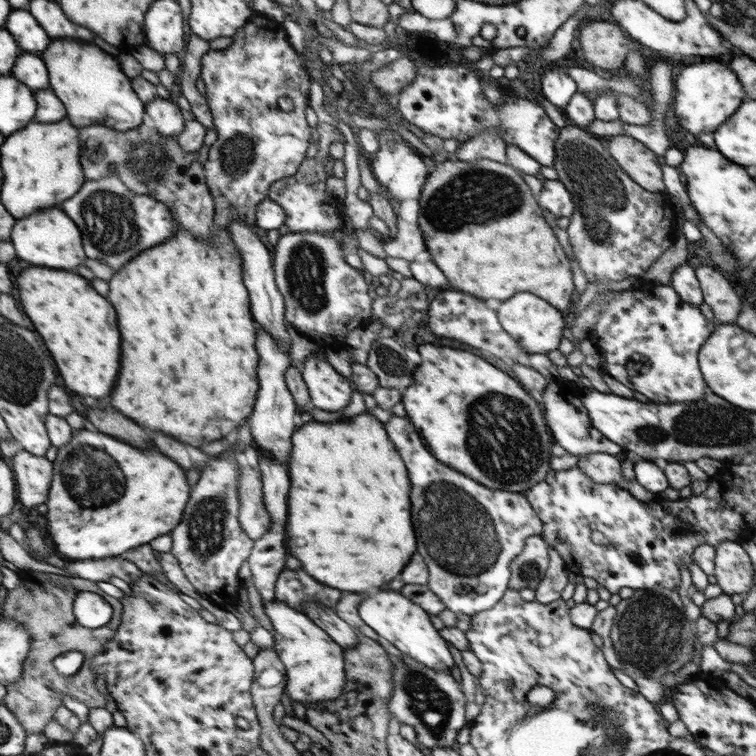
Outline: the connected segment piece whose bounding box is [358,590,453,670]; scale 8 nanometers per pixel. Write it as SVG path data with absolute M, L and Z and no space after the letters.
M381 590L371 598L363 598L359 604L359 618L379 635L385 638L407 657L411 657L423 665L435 670L447 670L453 666L449 656L447 642L437 634L437 630L429 624L427 612L417 604L407 600L395 590Z

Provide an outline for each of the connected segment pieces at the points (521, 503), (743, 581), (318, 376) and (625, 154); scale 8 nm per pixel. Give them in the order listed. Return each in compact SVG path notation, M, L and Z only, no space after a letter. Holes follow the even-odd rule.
M393 414L383 426L387 426L387 434L391 434L391 442L395 442L395 450L403 454L403 462L407 462L407 474L411 474L411 510L415 510L415 530L419 530L417 552L421 554L429 570L427 588L453 614L469 616L491 609L505 596L509 580L509 570L505 568L509 560L521 552L525 538L541 534L542 524L538 515L523 494L489 490L473 482L473 479L469 480L463 474L437 462L421 444L421 438L415 434L415 428L405 416ZM437 502L443 502L443 512L437 506Z
M722 541L715 546L713 574L722 594L747 593L751 582L751 564L747 554L735 541Z
M309 354L303 361L302 375L310 390L311 404L319 410L341 410L351 396L351 388L345 377L339 374L324 358Z
M615 135L607 138L611 158L615 159L626 174L634 180L643 190L659 192L663 190L661 182L661 169L657 156L650 148L637 142L635 138Z

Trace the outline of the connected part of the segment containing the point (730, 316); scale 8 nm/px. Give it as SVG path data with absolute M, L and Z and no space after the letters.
M709 265L694 266L702 300L709 306L717 323L733 323L739 314L739 298L735 296L729 282Z

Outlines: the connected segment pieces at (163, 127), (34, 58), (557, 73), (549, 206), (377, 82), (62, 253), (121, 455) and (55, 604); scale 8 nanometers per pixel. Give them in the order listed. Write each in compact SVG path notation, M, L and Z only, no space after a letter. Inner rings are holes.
M158 97L146 104L146 115L152 119L155 129L161 136L178 137L186 129L185 116L181 108L169 98Z
M22 53L13 68L12 74L21 82L25 82L35 92L51 87L49 68L39 55Z
M562 67L546 70L540 79L540 94L552 104L552 110L562 108L576 91L576 84Z
M557 179L542 181L539 206L543 206L543 210L548 210L556 218L569 217L575 209L573 204L573 196L562 182Z
M402 56L398 61L371 71L369 82L381 94L397 95L409 81L413 80L413 77L415 77L413 62Z
M59 206L44 210L47 212L33 214L31 218L17 222L11 240L13 240L19 256L31 264L49 266L49 268L57 268L57 270L73 270L81 264L85 264L87 256L83 250L83 236L81 236L79 226Z
M91 428L77 429L69 444L58 449L58 457L54 460L54 483L46 503L46 534L65 560L103 560L121 556L131 548L150 544L151 540L173 532L183 520L189 492L185 470L161 452L133 448L131 444L93 432Z
M71 576L71 578L67 578L67 582L63 582L63 586L55 586L55 590L29 590L29 587L33 587L29 584L29 581L23 582L23 586L11 590L4 605L5 616L19 622L21 626L27 626L33 640L25 666L23 666L23 680L17 684L5 685L7 694L3 701L5 707L19 719L26 731L29 734L36 734L37 732L42 733L45 726L54 720L57 709L64 705L65 694L83 700L90 709L103 708L107 704L105 696L99 692L96 684L97 676L89 664L95 654L105 648L105 643L109 642L109 639L113 639L113 635L117 633L116 630L123 621L123 611L125 610L123 602L111 596L109 604L114 609L111 620L101 628L87 628L77 622L75 600L81 592L99 590L97 582ZM71 651L82 652L85 655L86 664L76 675L59 674L54 661L57 656ZM73 680L75 680L75 690L73 690Z

